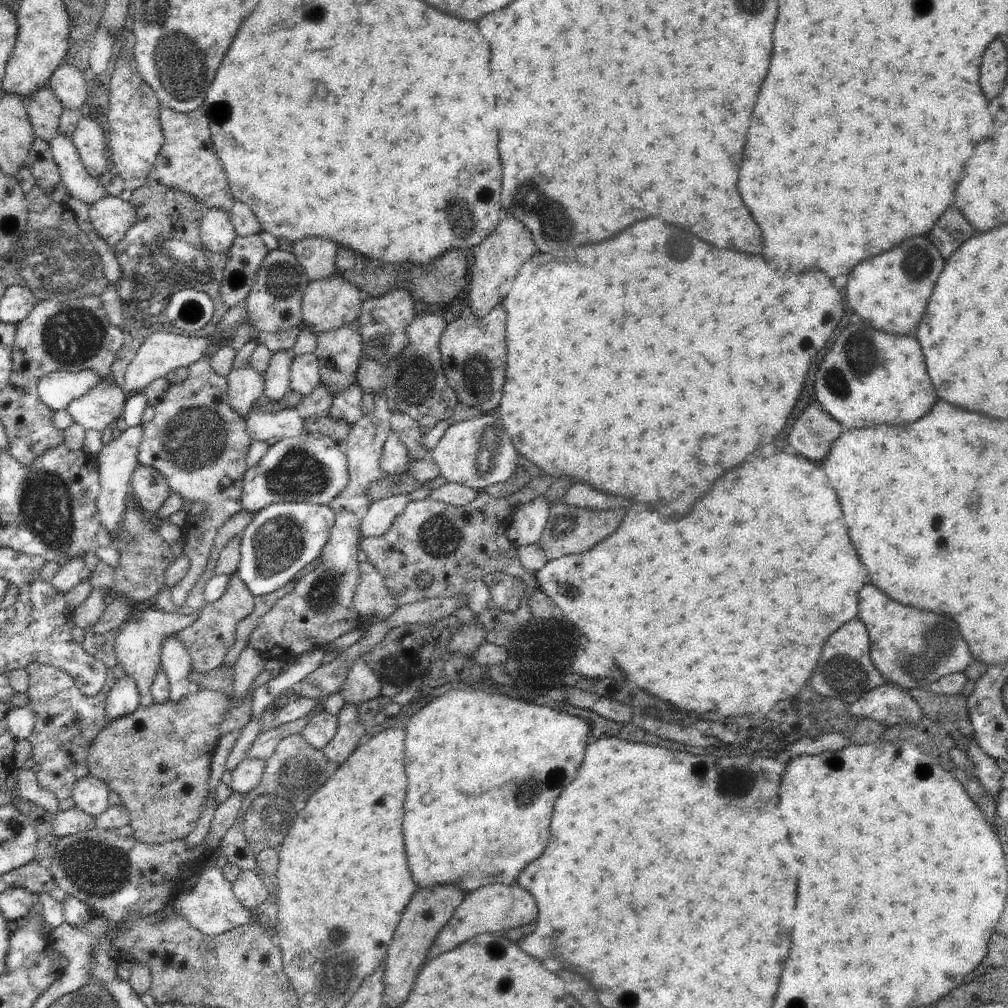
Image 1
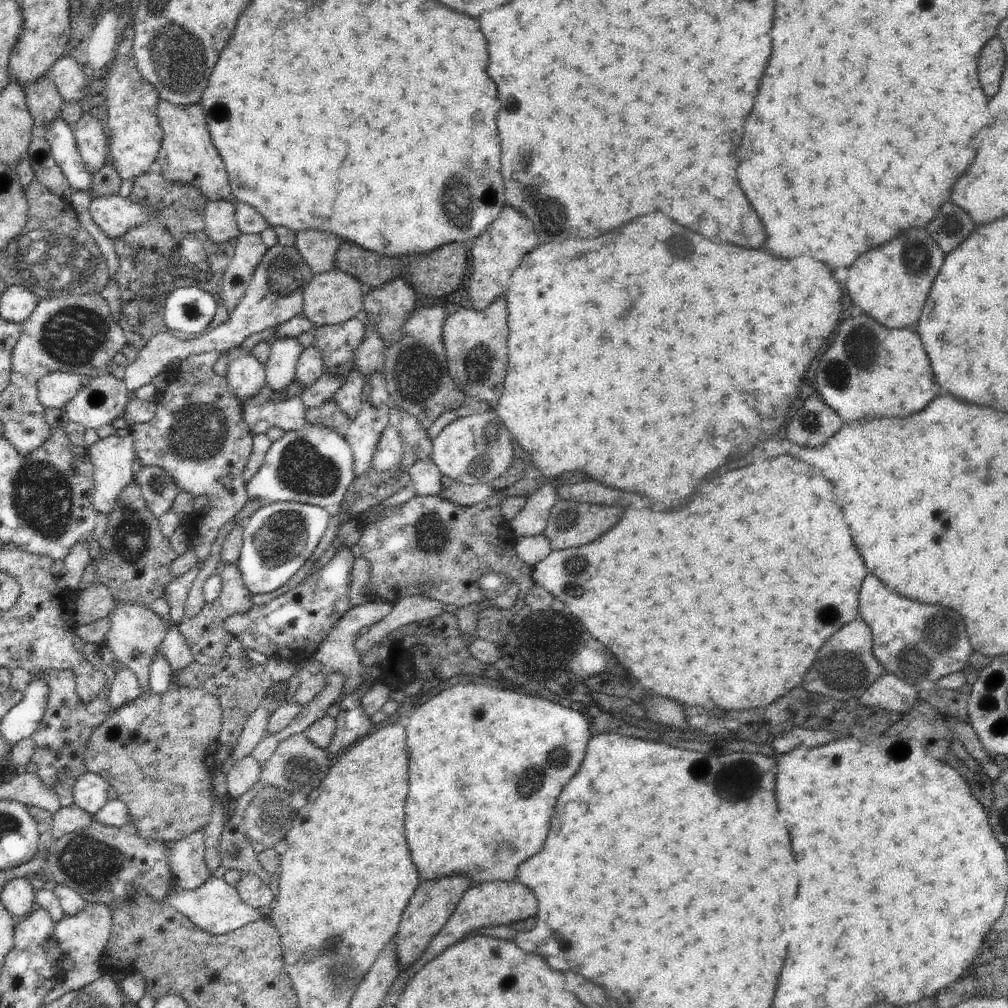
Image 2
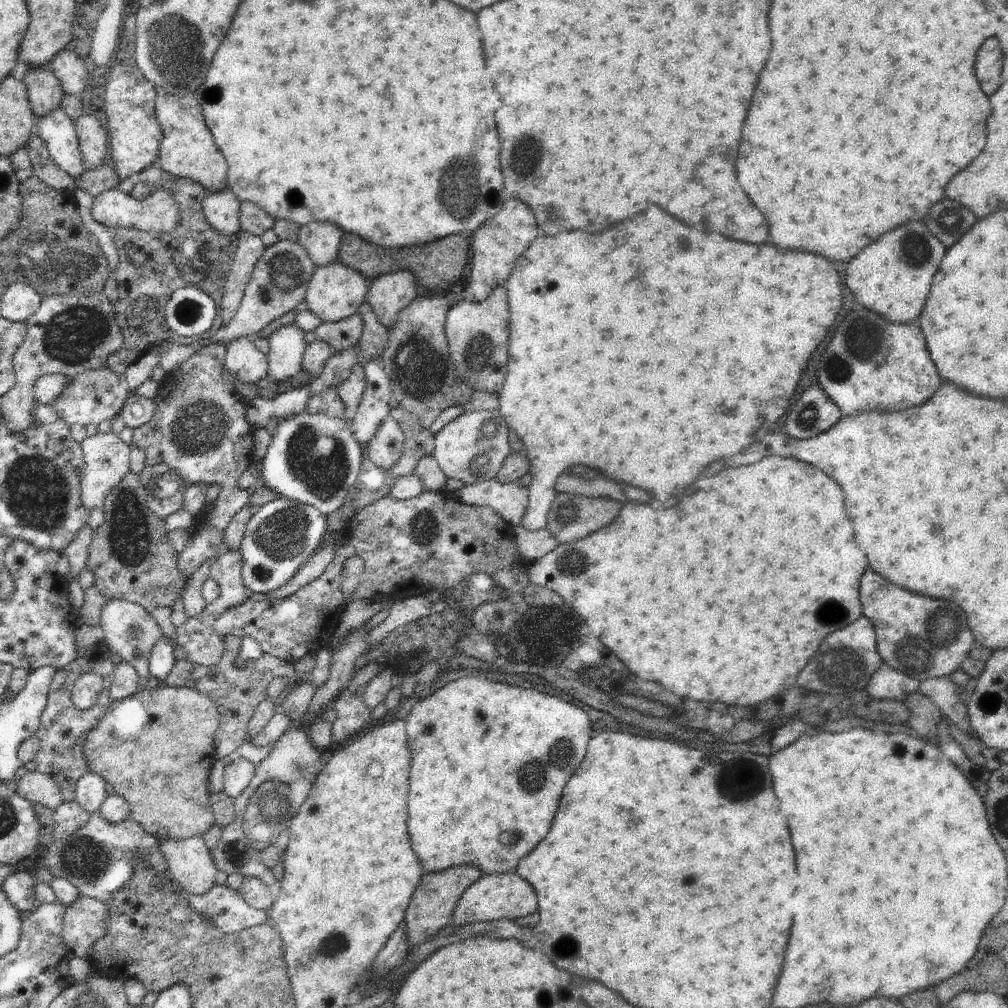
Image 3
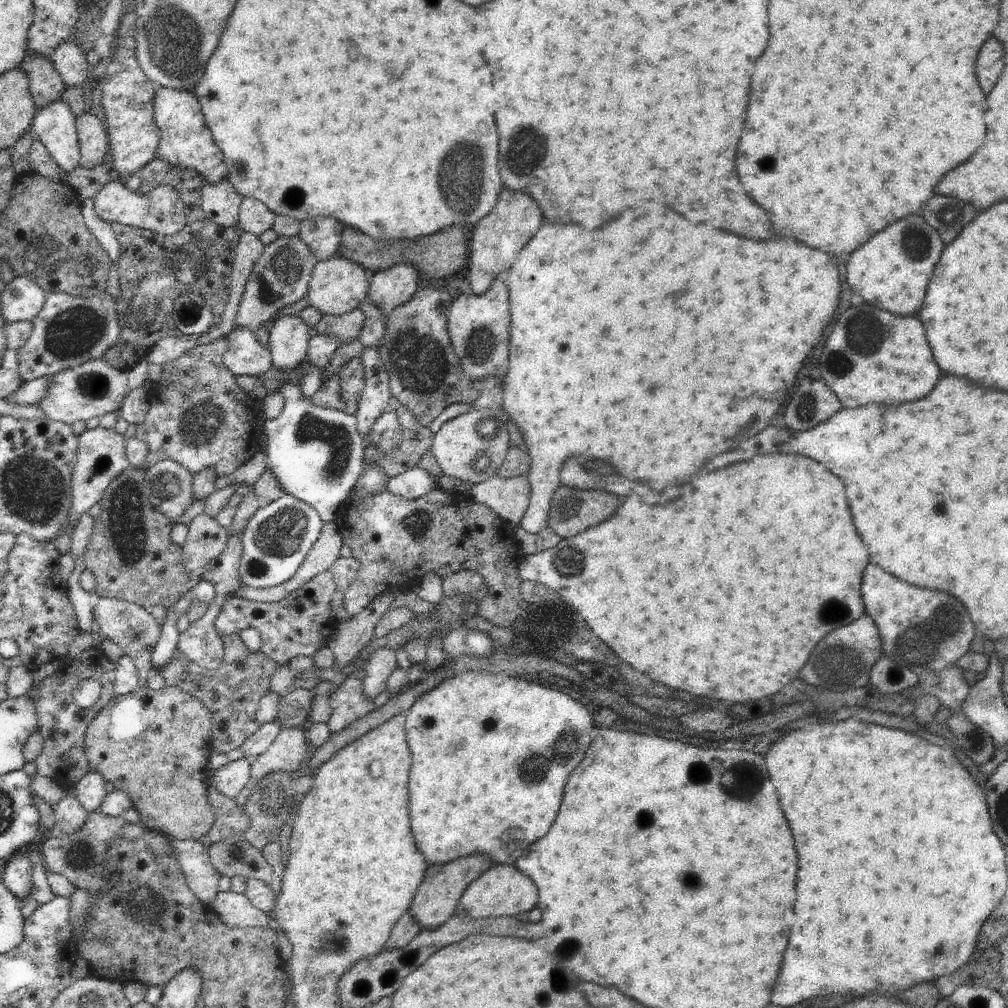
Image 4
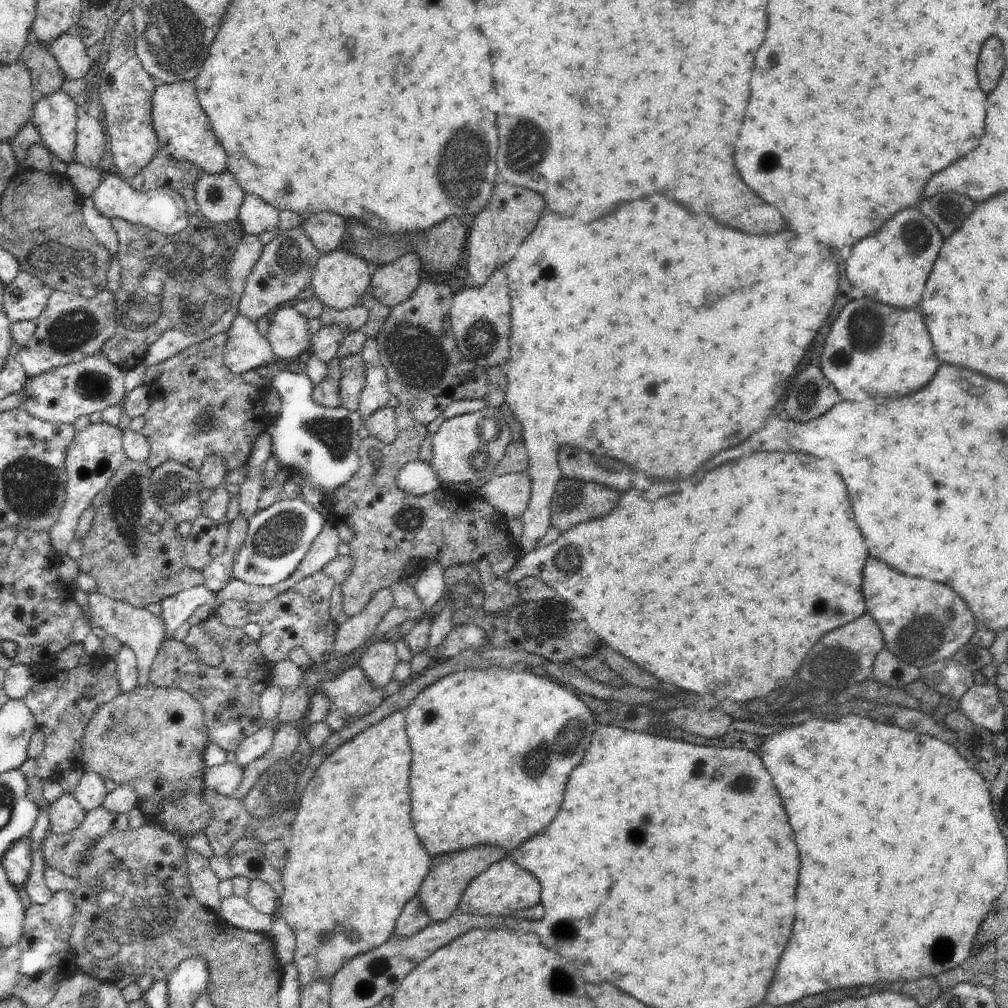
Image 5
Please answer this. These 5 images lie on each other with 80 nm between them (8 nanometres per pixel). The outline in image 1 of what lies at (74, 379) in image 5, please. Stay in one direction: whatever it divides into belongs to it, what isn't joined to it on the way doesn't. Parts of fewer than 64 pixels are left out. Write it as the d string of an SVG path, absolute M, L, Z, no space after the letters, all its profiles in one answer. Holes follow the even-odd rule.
M105 378L92 391L73 400L67 406L66 412L86 429L102 432L106 428L113 428L122 416L127 401L122 391L122 387Z

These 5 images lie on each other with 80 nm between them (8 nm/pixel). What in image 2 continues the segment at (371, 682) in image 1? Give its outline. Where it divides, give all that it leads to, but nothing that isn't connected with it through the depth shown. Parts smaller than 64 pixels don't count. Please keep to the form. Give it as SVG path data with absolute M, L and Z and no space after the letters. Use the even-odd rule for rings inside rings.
M371 600L367 604L360 604L360 606L350 608L350 610L336 622L336 626L332 628L330 634L326 636L324 643L312 657L313 660L322 663L325 669L329 668L332 671L344 674L346 684L344 688L342 688L341 697L346 696L346 694L352 694L352 692L354 692L358 686L362 686L362 682L364 682L366 667L360 664L360 655L354 647L357 640L356 635L362 627L372 627L376 622L385 618L394 609L394 606L394 603L388 601Z

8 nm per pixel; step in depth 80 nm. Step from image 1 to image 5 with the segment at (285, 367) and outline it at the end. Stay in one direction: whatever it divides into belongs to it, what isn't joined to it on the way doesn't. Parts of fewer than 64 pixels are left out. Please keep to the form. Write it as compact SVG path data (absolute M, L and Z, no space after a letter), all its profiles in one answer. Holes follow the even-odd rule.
M280 307L272 314L273 319L270 321L267 332L267 339L274 356L280 361L294 361L303 352L309 350L312 335L308 332L308 319L303 317L295 308Z

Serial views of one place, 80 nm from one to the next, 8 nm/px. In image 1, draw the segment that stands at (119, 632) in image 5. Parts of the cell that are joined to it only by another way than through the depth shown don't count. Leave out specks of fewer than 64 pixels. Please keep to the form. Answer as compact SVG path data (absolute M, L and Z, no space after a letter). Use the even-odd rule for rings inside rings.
M150 605L144 606L139 620L135 620L130 614L129 618L122 624L123 628L116 637L117 662L123 667L126 675L131 676L138 687L141 696L150 694L150 689L156 675L161 670L161 646L166 636L185 629L201 615L201 610L194 611L189 615L178 613L167 613L160 611Z

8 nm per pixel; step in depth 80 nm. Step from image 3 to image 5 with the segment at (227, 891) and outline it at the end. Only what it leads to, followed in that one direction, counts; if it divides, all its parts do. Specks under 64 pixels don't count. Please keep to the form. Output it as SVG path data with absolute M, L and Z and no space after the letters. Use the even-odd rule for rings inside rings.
M234 894L221 900L218 915L234 928L263 933L271 929L271 924L275 919L275 914L264 914L256 910L247 897Z

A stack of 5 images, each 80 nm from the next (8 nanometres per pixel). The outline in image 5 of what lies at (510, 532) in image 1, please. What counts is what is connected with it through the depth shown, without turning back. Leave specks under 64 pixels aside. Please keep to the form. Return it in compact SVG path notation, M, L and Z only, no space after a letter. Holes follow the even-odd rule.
M652 196L632 204L622 202L616 214L600 218L590 226L580 226L580 222L566 222L566 218L556 218L550 209L545 208L534 232L518 247L514 258L504 269L511 298L510 360L505 403L522 425L523 443L529 456L526 471L531 479L531 497L521 516L523 531L515 543L516 558L534 550L535 544L539 543L551 525L551 500L556 485L562 478L559 452L564 446L578 446L594 456L610 456L622 460L634 472L644 472L658 482L674 482L692 478L696 470L712 456L720 454L722 450L734 448L736 444L742 444L748 436L760 430L774 412L774 406L780 402L780 394L788 386L794 368L808 352L818 330L826 324L836 302L836 290L840 286L838 264L834 256L812 236L800 236L796 232L780 232L776 236L750 236L740 230L726 228L714 222L710 216L700 216L698 220L666 196Z

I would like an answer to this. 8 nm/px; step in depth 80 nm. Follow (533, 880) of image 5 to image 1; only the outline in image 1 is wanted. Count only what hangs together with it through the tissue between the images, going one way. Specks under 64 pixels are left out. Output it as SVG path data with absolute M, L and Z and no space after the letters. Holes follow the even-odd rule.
M517 882L512 886L493 884L479 888L465 895L460 906L454 911L452 918L448 920L446 926L442 928L432 943L426 963L476 935L483 935L484 933L502 934L502 932L507 932L512 928L528 926L530 922L536 922L538 917L537 900L534 900L534 896L524 890Z

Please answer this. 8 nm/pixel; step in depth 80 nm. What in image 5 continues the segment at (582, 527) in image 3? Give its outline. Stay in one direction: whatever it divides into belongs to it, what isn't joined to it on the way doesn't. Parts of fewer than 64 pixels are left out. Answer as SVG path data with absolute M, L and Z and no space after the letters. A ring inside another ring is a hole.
M562 477L551 500L551 524L561 534L568 532L580 523L608 516L622 496L624 492L604 485Z

